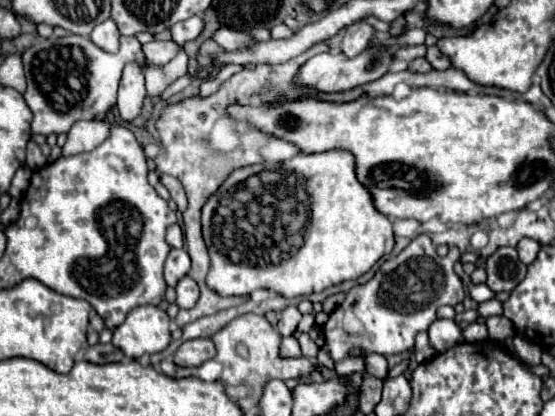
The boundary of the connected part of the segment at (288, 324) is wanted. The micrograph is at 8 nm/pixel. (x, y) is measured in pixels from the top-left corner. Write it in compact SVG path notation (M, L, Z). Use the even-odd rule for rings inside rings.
M289 305L289 307L281 313L281 319L279 319L279 323L277 323L279 333L281 333L283 337L293 335L295 329L297 329L297 325L299 325L299 321L301 321L301 317L303 317L303 315L299 313L299 309L297 309L295 305Z

